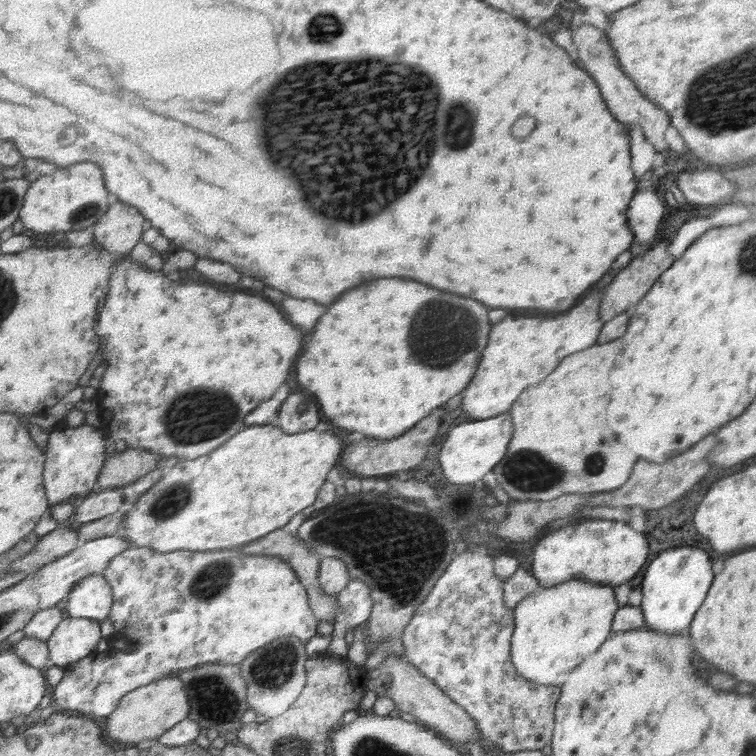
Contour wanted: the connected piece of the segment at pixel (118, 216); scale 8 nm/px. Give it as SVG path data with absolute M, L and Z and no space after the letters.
M120 201L95 226L98 243L112 253L131 253L142 241L150 221L139 208Z

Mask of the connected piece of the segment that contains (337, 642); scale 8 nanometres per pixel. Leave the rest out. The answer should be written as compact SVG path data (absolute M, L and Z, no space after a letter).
M352 579L337 594L337 598L336 624L331 634L332 641L326 650L334 659L347 657L349 647L345 639L346 633L368 620L373 605L368 586L356 579Z

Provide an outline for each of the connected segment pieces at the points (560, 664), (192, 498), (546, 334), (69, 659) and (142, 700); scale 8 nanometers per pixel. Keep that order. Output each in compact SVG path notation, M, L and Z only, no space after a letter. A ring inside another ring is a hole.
M571 580L552 588L541 587L530 593L514 607L514 631L510 641L509 659L520 675L542 684L564 684L572 668L584 658L596 653L600 644L610 636L612 618L618 604L614 588L599 582Z
M274 423L245 426L232 442L226 442L216 452L204 458L180 461L169 469L167 475L129 511L125 528L114 535L128 539L132 546L154 547L161 553L190 549L222 550L258 541L275 530L289 527L294 514L314 504L316 494L340 452L342 442L336 434L316 430L288 434Z
M595 290L570 312L554 318L508 316L498 322L496 330L492 330L492 346L488 346L488 354L484 354L484 366L480 366L480 374L475 374L468 385L468 392L464 392L464 412L468 412L472 420L508 413L520 392L530 384L544 381L562 358L594 346L604 325L600 316L601 301L601 293Z
M71 618L65 619L54 637L50 639L48 646L50 648L50 662L48 668L53 666L63 666L69 668L90 660L90 655L98 652L98 646L102 642L102 624L93 619Z
M179 677L164 678L126 695L118 710L108 717L106 733L121 746L136 747L142 740L163 737L168 730L190 718L192 709L184 682Z

